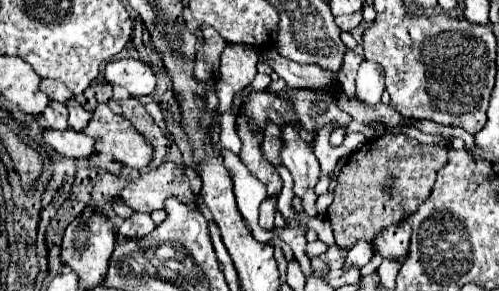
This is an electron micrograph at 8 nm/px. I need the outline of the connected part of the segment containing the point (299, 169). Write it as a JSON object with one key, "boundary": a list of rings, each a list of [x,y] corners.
{"boundary":[[[282,127],[284,147],[280,159],[294,179],[294,195],[302,201],[302,211],[308,217],[316,217],[316,193],[314,185],[320,175],[320,165],[314,157],[312,145],[308,145],[300,135],[298,127]]]}

